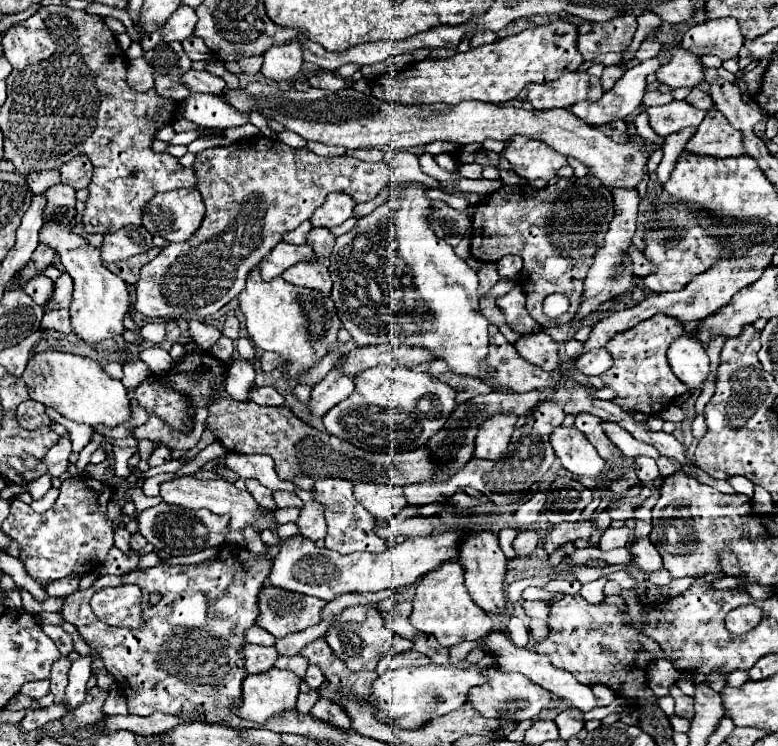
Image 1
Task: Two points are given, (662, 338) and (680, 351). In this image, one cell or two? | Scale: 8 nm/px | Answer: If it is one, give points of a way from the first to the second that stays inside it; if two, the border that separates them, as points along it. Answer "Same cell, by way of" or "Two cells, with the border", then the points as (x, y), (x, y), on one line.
Two cells, with the border (686, 334), (672, 343), (672, 346), (668, 349), (667, 358), (670, 362), (672, 373), (685, 386), (688, 386), (690, 391)

